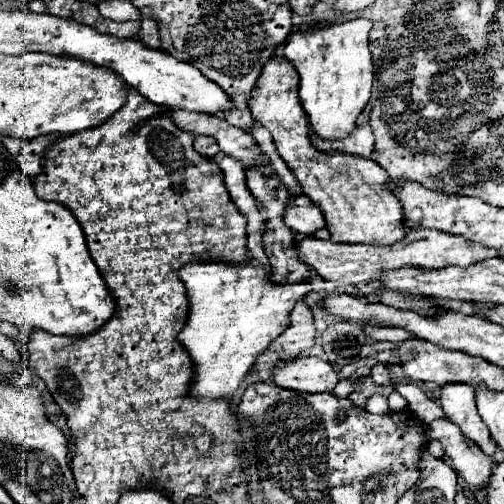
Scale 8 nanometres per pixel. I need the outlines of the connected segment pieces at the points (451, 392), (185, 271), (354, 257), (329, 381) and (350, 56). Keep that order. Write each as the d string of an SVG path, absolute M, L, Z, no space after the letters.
M447 384L441 390L441 408L447 418L459 426L461 434L477 444L487 456L495 454L495 440L489 434L489 428L483 424L475 406L475 388L469 384Z
M251 260L249 264L225 264L225 262L195 262L183 266L179 272L189 294L189 318L179 332L179 342L185 346L195 364L195 380L191 384L193 398L233 398L239 382L249 374L255 358L285 330L287 316L297 300L309 290L303 284L271 284L267 270Z
M419 228L411 230L403 240L399 240L393 246L367 246L367 244L335 244L335 242L325 242L319 238L305 236L295 244L299 260L303 260L309 268L313 268L323 280L337 280L345 284L381 284L379 276L387 270L397 270L397 268L423 268L423 270L437 270L437 268L447 268L447 266L467 266L467 264L477 264L489 258L501 258L501 252L495 248L487 248L481 244L475 244L463 236L441 232L441 230L431 230L431 228Z
M299 356L279 364L273 370L273 382L279 388L297 390L297 392L333 392L339 382L337 372L331 364L315 356Z
M357 18L343 24L319 26L309 32L289 34L285 46L285 58L297 68L299 72L299 100L303 110L307 112L307 120L313 132L327 140L343 140L355 130L355 120L363 112L363 108L371 100L371 86L373 86L373 62L367 44L367 36L371 30L371 20Z

